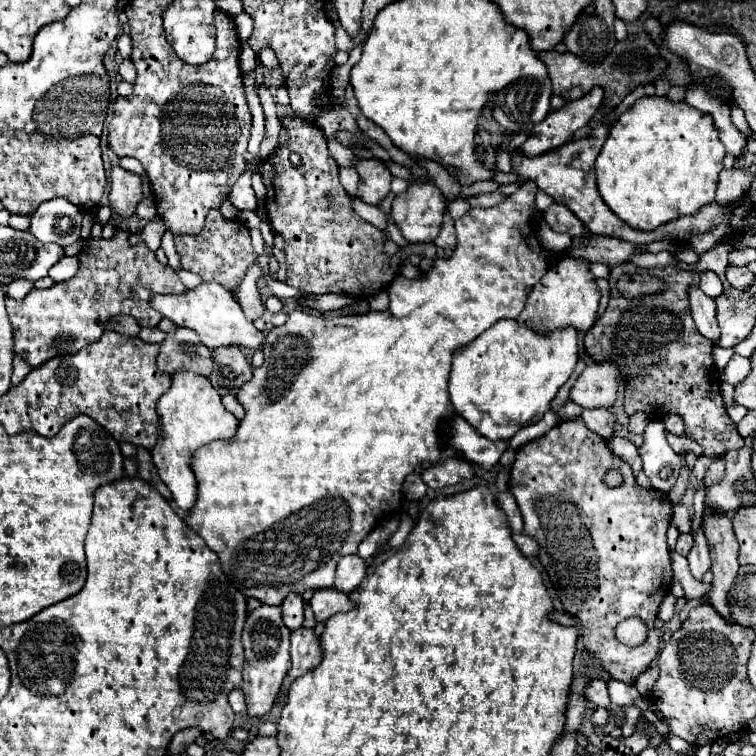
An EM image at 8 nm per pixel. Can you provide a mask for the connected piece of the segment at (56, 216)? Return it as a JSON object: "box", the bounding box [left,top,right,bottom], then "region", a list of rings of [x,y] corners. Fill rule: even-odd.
{"box":[29,198,83,248],"region":[[[53,198],[53,200],[43,202],[37,208],[37,212],[33,214],[29,232],[41,242],[55,242],[65,248],[65,246],[71,246],[81,240],[81,236],[79,236],[81,216],[83,216],[81,210],[75,204],[71,204],[69,200]],[[63,216],[73,220],[73,228],[67,234],[59,234],[59,220]]]}

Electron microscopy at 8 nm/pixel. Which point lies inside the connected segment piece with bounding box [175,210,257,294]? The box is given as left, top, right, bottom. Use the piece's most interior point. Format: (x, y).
(222, 252)

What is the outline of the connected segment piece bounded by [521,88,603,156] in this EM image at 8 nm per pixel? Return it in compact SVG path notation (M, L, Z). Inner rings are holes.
M593 88L583 98L567 102L563 108L549 112L549 116L537 124L537 128L533 128L533 134L529 140L525 140L521 152L525 156L539 156L553 148L559 148L561 144L567 144L567 140L571 140L579 128L589 124L601 102L603 90Z

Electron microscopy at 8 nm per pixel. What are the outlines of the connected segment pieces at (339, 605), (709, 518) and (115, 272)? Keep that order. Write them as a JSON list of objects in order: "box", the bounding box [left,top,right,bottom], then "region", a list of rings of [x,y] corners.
[{"box":[311,588,355,622],"region":[[[321,588],[321,590],[315,590],[311,598],[311,608],[315,612],[315,620],[325,622],[337,612],[349,612],[351,608],[355,608],[355,604],[353,600],[349,600],[349,594],[341,590]]]},{"box":[703,514,739,620],"region":[[[703,514],[703,528],[705,528],[705,536],[709,542],[709,552],[711,552],[711,572],[713,572],[713,582],[711,582],[711,590],[707,592],[709,596],[709,604],[727,620],[731,620],[731,612],[729,612],[729,602],[727,602],[727,594],[733,586],[733,580],[737,576],[737,554],[739,554],[739,544],[735,540],[733,534],[733,526],[729,516],[721,516],[721,514]]]},{"box":[5,230,185,368],"region":[[[119,230],[111,240],[93,240],[89,252],[81,254],[81,268],[73,280],[59,282],[47,290],[35,288],[23,300],[5,298],[13,328],[13,352],[27,360],[31,368],[39,368],[53,356],[75,354],[83,346],[97,342],[105,324],[117,314],[133,316],[143,328],[155,328],[161,314],[149,308],[149,298],[153,294],[185,292],[173,268],[161,266],[143,242],[129,246],[127,236],[127,232]]]}]

